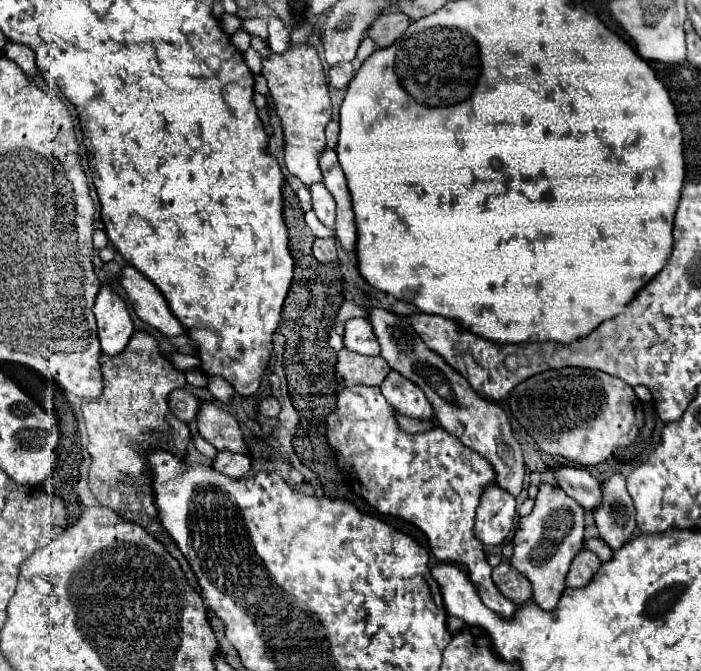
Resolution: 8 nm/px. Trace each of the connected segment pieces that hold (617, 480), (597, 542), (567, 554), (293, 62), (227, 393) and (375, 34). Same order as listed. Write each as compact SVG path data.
M615 474L603 484L603 506L593 510L593 516L601 538L613 550L619 550L633 538L637 530L635 508L623 476Z
M601 538L585 540L585 548L591 550L591 552L595 552L595 554L601 558L601 562L607 562L607 560L613 556L613 550L611 550L611 548L601 540Z
M541 482L533 512L519 520L517 532L513 536L515 554L511 564L533 584L533 600L543 610L553 610L563 594L569 564L583 548L583 528L585 510L573 502L573 498L569 498L561 486Z
M309 42L291 44L283 54L271 50L271 54L263 58L261 74L267 80L275 112L283 126L283 158L287 170L307 186L321 182L323 176L317 154L325 148L325 126L331 120L331 96L315 46Z
M215 376L208 378L207 388L213 397L224 404L229 404L232 400L234 388L224 378Z
M401 12L383 14L369 28L369 38L373 38L379 48L387 48L387 46L391 46L407 30L407 26L411 22L413 20L407 14L401 14Z

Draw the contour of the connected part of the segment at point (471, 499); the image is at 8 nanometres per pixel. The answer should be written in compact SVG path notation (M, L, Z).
M353 386L337 392L337 408L327 418L327 444L337 468L371 508L383 516L401 518L417 526L429 540L439 562L467 568L469 580L477 588L481 602L497 614L509 618L515 604L507 600L491 580L483 544L475 536L475 510L485 486L497 482L493 466L477 452L467 450L459 438L437 428L437 432L407 434L399 430L397 414L387 404L379 386Z

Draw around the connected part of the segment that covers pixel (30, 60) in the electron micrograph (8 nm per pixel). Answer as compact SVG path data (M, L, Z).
M7 42L5 44L5 56L9 56L13 62L17 62L27 76L31 76L31 74L37 72L35 52L29 46L17 44L17 42Z

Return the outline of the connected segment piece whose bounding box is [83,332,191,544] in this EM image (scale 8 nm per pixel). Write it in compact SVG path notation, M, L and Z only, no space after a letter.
M135 332L133 338L129 340L129 346L121 354L117 354L113 358L107 354L101 354L101 372L103 372L103 384L105 384L103 396L97 402L83 402L85 426L89 432L87 450L91 454L89 488L103 506L113 508L123 518L143 526L153 538L167 544L167 542L171 542L171 536L167 534L167 530L163 530L161 520L159 520L159 510L155 506L153 472L149 466L149 454L153 450L165 450L181 460L185 460L185 456L187 456L187 446L189 446L189 438L191 438L189 426L185 422L177 420L167 406L169 392L173 392L175 388L183 388L187 384L185 372L173 368L173 364L159 352L157 342L145 332Z

